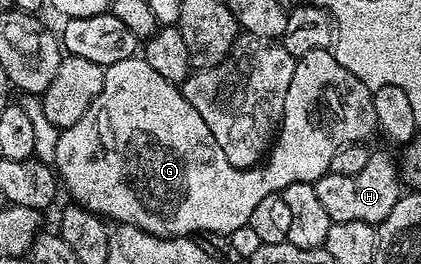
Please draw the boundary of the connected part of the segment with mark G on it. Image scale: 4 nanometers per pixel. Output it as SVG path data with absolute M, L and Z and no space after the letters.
M326 48L310 50L310 54L299 57L296 61L294 78L290 82L290 90L286 94L284 120L280 123L279 133L266 159L255 168L235 168L226 158L226 154L222 154L222 146L218 146L214 142L214 134L210 134L210 126L206 126L206 122L202 122L202 114L198 114L198 110L194 110L194 106L190 102L186 102L183 91L177 85L171 84L166 78L162 78L162 74L150 70L148 63L139 55L134 55L122 62L114 62L109 68L104 69L102 90L98 94L98 98L94 98L90 110L86 110L86 114L82 114L82 118L78 118L78 122L74 122L74 126L61 131L56 147L54 168L58 173L58 180L63 191L65 188L72 195L71 199L75 203L89 208L92 212L97 212L99 216L116 224L129 224L135 228L141 228L144 232L149 232L152 236L167 236L169 238L173 236L192 238L204 231L231 234L234 230L248 224L250 214L254 214L254 210L258 206L258 202L262 202L262 198L281 194L291 183L311 184L315 182L319 176L328 175L330 158L334 158L334 154L338 154L338 150L342 150L342 146L371 141L371 136L375 137L378 132L376 107L372 101L372 93L373 89L367 88L358 78L354 78L354 74L350 74L350 70L346 70L346 66L342 66L342 62L338 62L335 51Z

